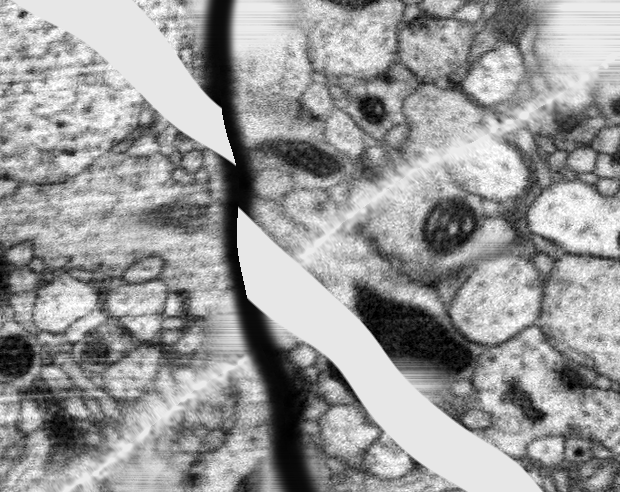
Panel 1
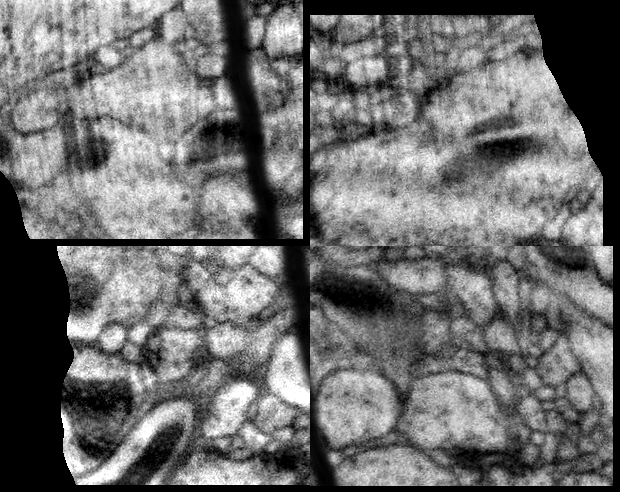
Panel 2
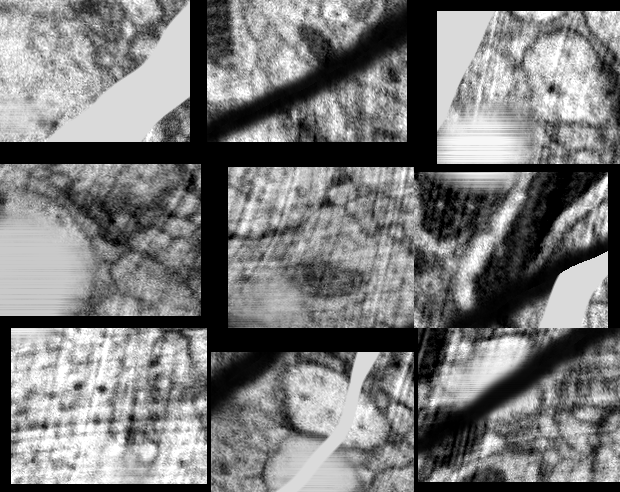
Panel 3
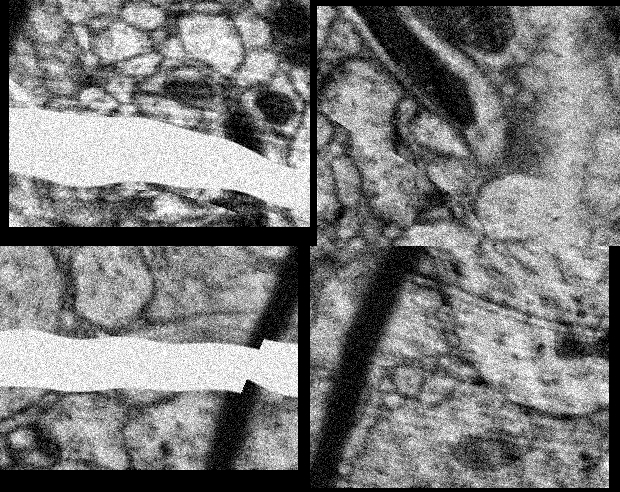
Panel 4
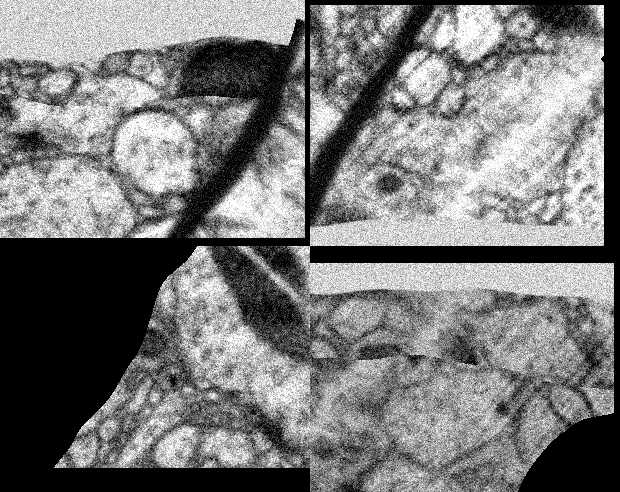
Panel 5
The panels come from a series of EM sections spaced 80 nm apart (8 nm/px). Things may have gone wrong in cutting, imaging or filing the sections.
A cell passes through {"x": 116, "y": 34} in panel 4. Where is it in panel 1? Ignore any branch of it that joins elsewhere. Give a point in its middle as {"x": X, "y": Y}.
{"x": 127, "y": 300}

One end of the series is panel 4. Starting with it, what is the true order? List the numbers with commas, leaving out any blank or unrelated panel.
4, 3, 2, 5, 1

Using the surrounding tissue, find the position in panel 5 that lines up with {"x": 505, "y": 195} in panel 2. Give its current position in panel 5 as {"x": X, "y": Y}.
{"x": 223, "y": 309}

